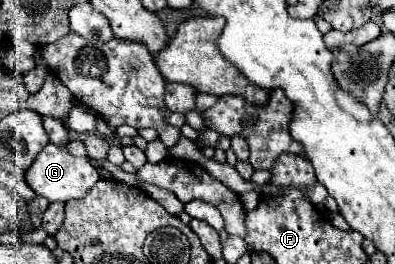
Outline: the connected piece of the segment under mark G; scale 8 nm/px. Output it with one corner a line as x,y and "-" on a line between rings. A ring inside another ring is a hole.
46,145
42,153
34,159
34,165
26,171
26,183
34,189
36,195
46,197
50,203
52,201
70,201
70,199
80,199
88,193
88,189
100,179
100,173
96,167
90,165
86,157
74,157
68,153
66,147
56,147
56,145

